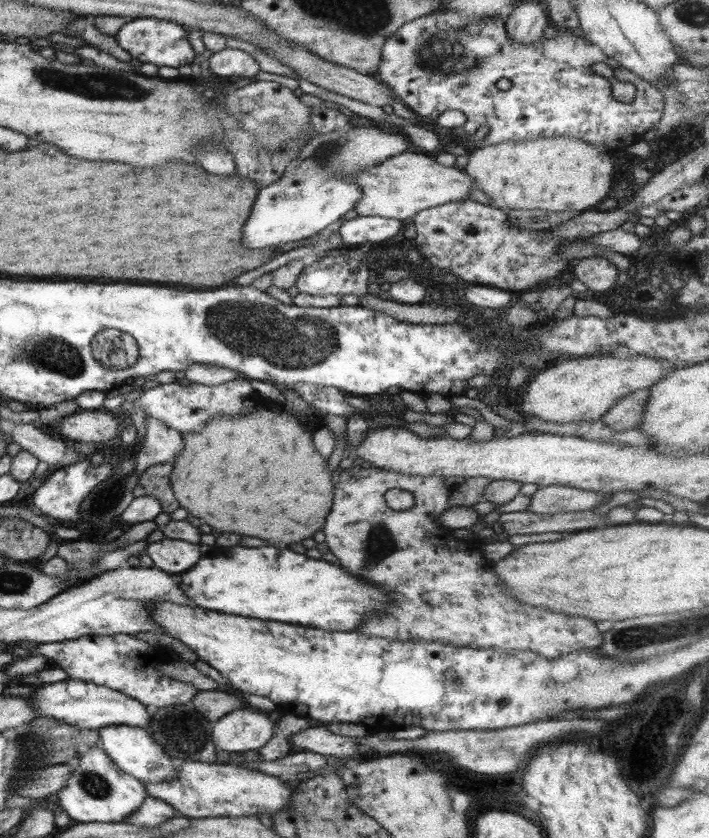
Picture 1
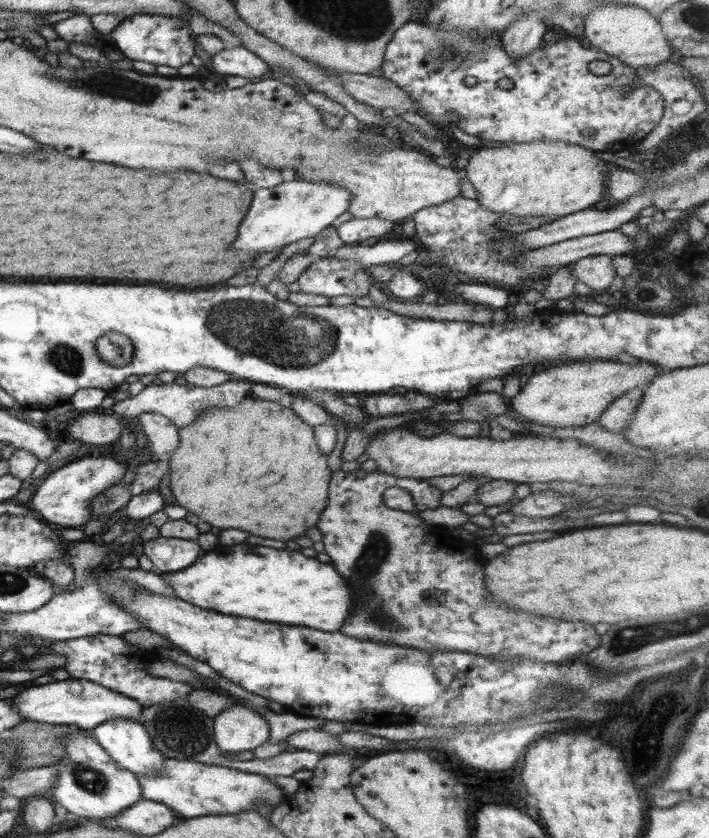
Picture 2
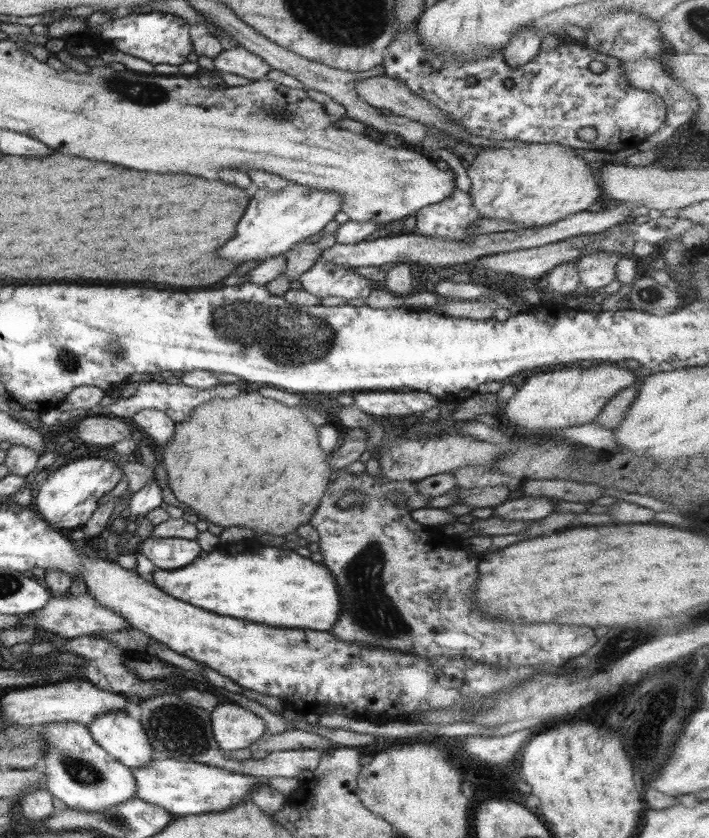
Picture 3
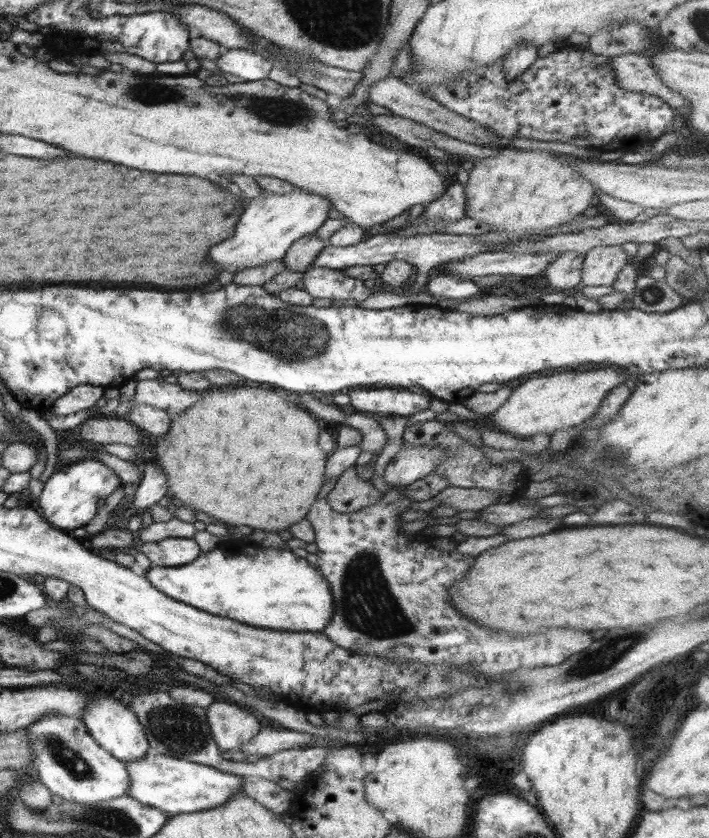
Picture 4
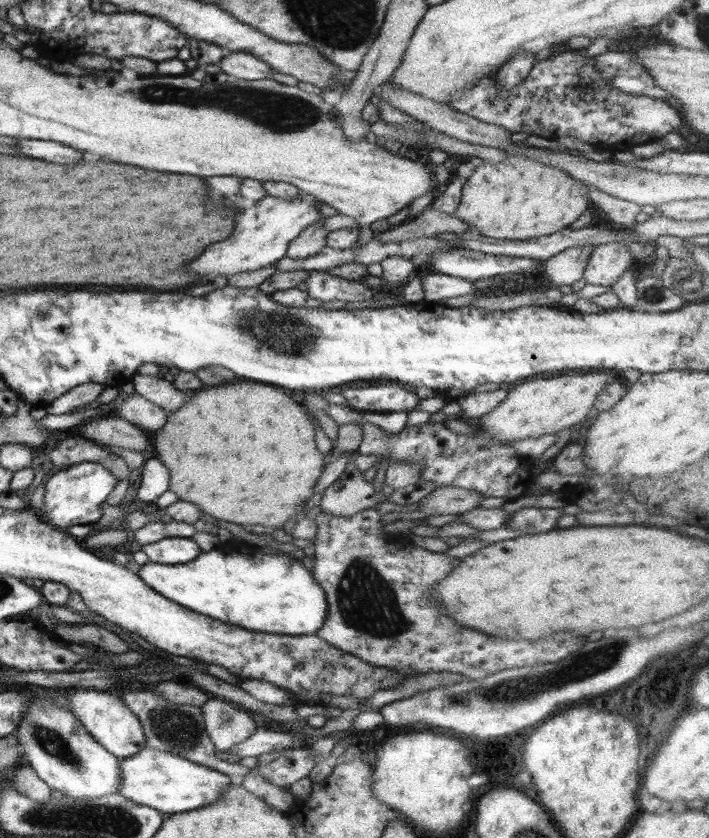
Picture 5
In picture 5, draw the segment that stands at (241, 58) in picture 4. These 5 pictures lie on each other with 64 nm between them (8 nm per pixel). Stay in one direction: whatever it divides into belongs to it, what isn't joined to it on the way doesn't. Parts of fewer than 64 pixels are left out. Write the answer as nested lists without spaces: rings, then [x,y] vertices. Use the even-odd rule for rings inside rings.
[[[230,52],[218,65],[222,68],[222,73],[229,75],[230,79],[234,77],[248,81],[272,79],[272,67],[256,56],[242,52]]]

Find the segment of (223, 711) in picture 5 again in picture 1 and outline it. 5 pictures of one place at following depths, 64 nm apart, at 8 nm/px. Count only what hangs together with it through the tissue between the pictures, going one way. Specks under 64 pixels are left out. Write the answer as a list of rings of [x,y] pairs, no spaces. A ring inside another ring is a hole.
[[[247,705],[216,720],[211,736],[219,750],[234,753],[258,751],[274,738],[274,721],[264,711]]]

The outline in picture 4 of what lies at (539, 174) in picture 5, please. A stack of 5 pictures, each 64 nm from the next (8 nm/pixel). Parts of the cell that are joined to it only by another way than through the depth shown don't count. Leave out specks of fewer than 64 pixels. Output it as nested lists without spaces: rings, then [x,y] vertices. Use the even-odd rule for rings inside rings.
[[[506,146],[498,148],[492,157],[475,159],[473,164],[474,167],[468,174],[465,187],[466,216],[492,225],[494,227],[494,230],[490,230],[492,233],[508,231],[508,234],[512,234],[512,238],[526,233],[532,235],[548,232],[548,229],[554,229],[572,221],[574,217],[583,214],[598,192],[588,179],[582,177],[580,171],[576,171],[568,163],[568,155],[564,153],[539,149],[516,149]]]

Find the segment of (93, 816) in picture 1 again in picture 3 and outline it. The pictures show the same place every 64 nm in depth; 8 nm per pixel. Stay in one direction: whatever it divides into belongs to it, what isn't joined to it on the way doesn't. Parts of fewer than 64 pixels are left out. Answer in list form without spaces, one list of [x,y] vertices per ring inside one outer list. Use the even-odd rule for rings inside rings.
[[[80,722],[42,724],[46,750],[41,768],[46,775],[44,788],[72,810],[102,812],[136,798],[136,779],[128,766],[110,756]]]

